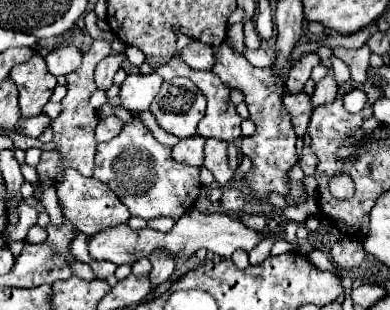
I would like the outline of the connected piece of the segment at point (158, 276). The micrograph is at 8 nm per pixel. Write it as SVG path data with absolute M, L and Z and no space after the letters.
M161 252L149 254L149 260L153 264L153 270L149 274L153 286L159 286L159 284L163 284L165 280L171 278L171 274L175 270L175 258L171 254L161 254Z

